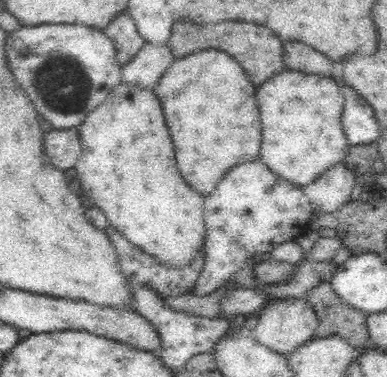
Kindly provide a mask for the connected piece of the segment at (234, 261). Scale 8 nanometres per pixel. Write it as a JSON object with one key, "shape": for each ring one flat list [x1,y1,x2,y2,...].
{"shape":[[252,161,242,163,228,171,216,189,205,199,205,265,193,287,192,293,205,296,212,292,223,290,225,283,236,277,237,272,247,260,261,254,272,254,281,243,304,236,309,231,310,217,314,213,311,202,301,189,286,179,278,179,264,163]]}

